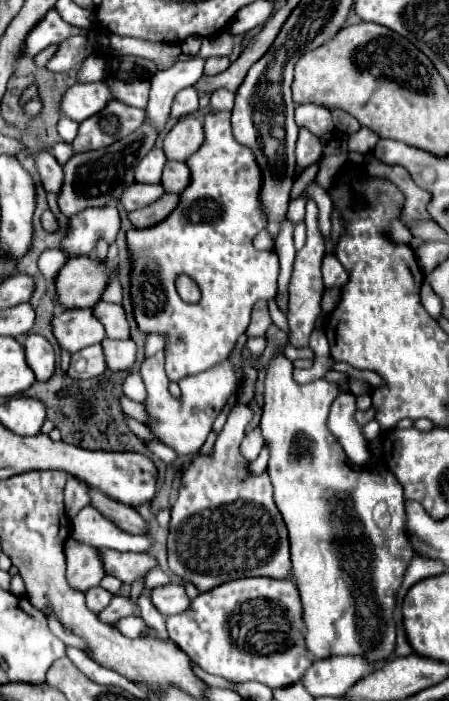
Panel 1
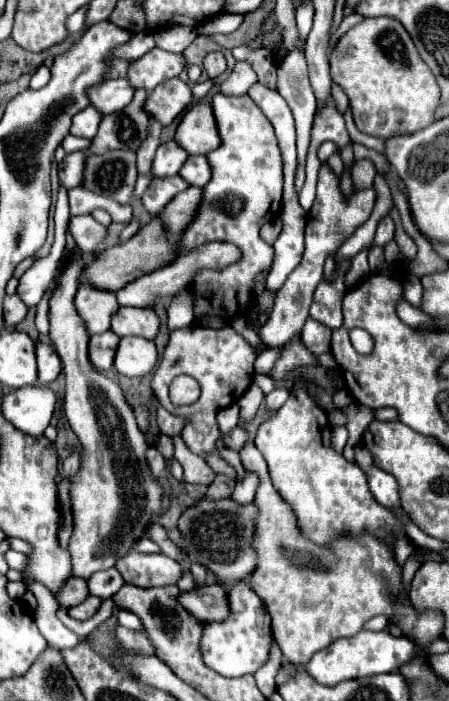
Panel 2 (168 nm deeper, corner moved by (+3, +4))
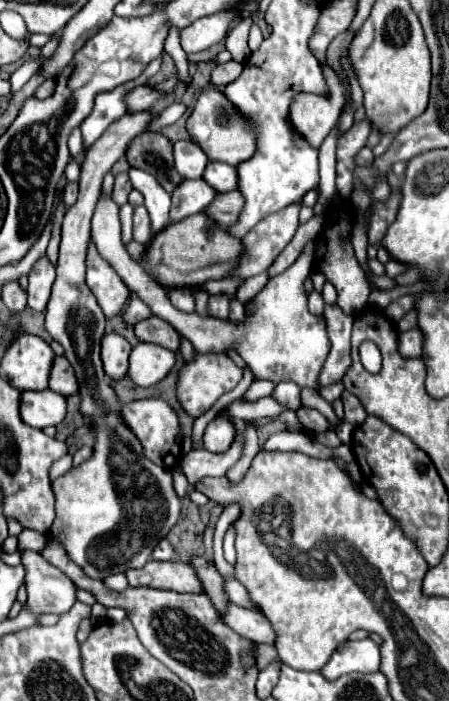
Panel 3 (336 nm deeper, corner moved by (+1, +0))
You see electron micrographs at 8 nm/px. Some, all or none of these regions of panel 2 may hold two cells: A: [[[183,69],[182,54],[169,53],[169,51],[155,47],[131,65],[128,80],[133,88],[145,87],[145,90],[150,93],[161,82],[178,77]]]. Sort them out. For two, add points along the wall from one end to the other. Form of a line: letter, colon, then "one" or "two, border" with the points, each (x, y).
A: one

